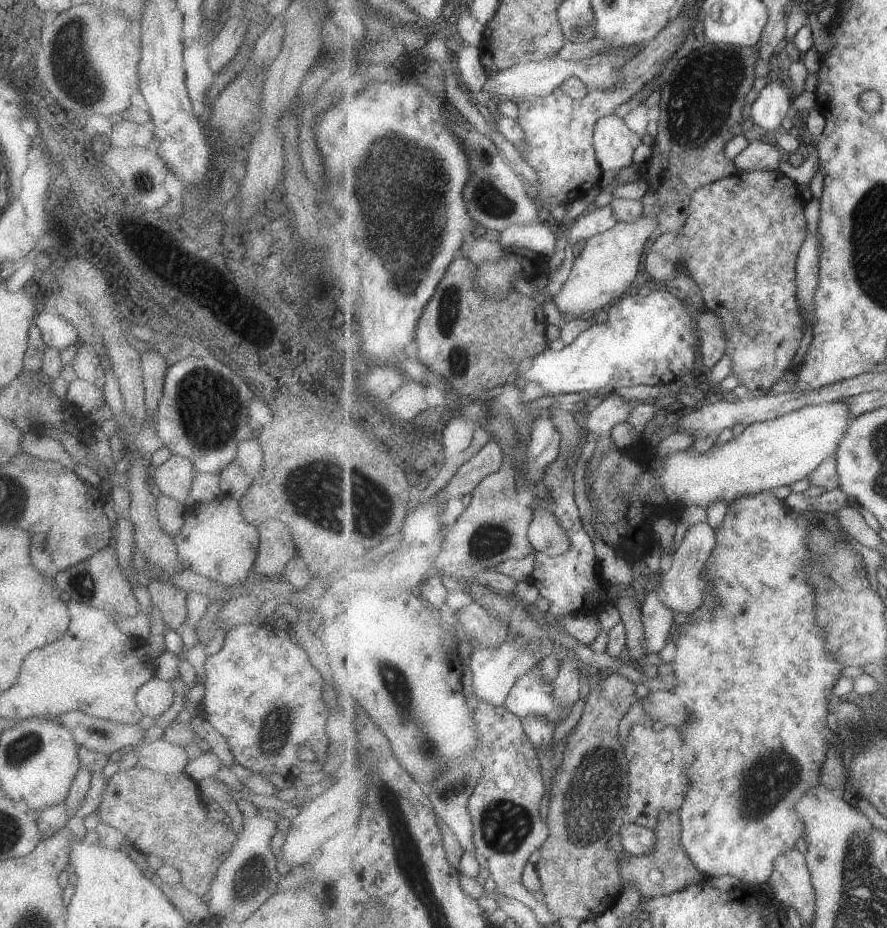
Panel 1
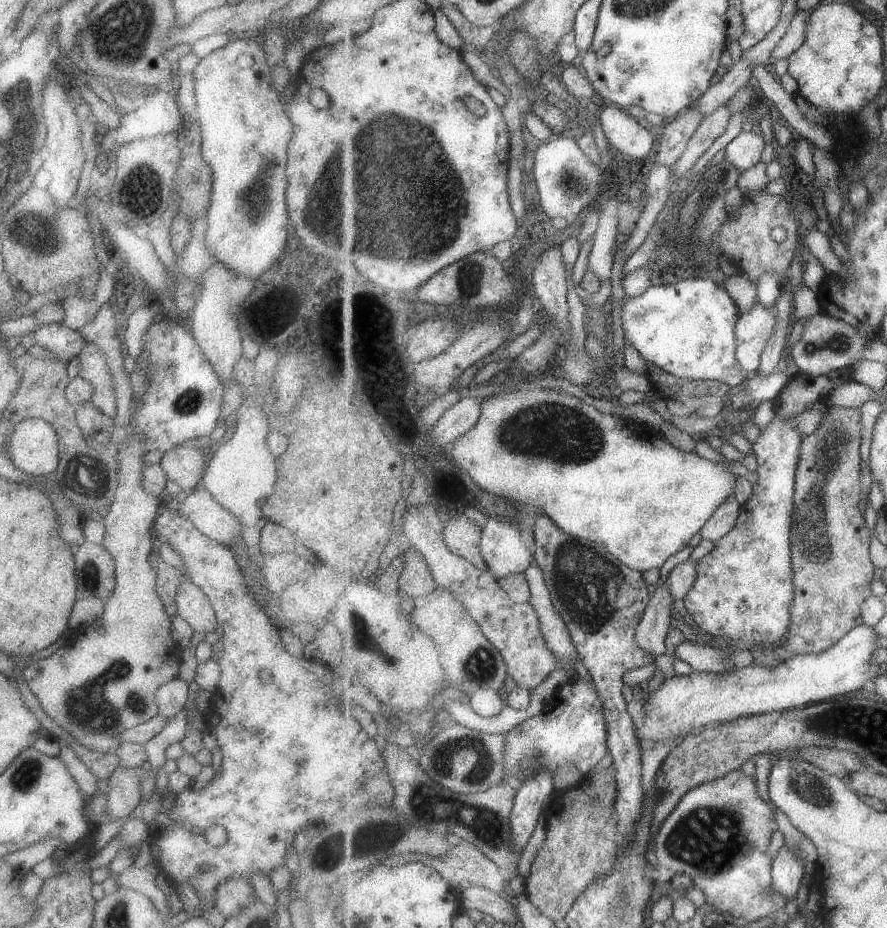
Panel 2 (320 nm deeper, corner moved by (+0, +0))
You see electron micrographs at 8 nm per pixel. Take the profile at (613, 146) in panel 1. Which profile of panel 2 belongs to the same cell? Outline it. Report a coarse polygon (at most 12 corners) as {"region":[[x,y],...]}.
{"region":[[607,106],[602,130],[620,160],[645,159],[658,135],[619,106]]}

